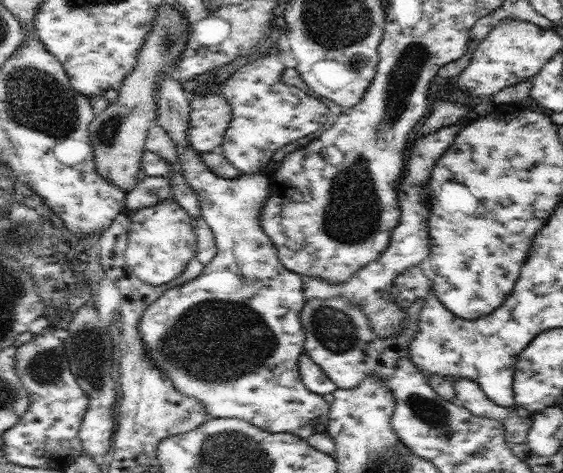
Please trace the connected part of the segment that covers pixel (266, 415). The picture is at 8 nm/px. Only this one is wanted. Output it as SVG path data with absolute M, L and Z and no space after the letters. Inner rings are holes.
M179 60L171 70L159 74L157 85L158 125L172 137L178 149L178 168L198 198L201 216L215 236L217 254L198 278L165 290L144 311L138 328L151 361L171 378L180 394L203 402L212 416L245 420L260 430L292 433L307 439L327 430L330 405L322 395L312 393L299 376L300 355L305 352L305 328L301 310L307 301L301 275L280 263L274 243L260 226L259 214L272 192L272 179L264 172L241 174L236 180L220 178L210 170L201 154L186 138L191 111L191 94L182 88ZM290 370L290 378L280 378Z

